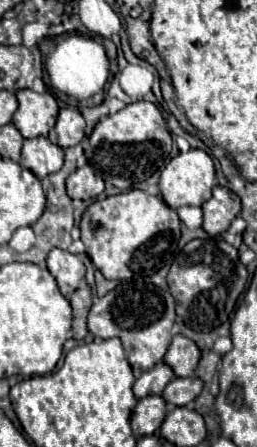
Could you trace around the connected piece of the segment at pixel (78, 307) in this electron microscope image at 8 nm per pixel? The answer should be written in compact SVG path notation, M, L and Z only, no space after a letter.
M83 281L83 287L79 287L71 297L73 307L73 337L81 341L87 335L87 313L91 309L91 289Z

